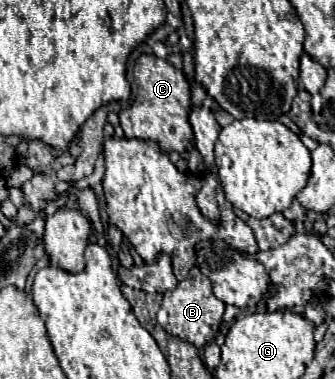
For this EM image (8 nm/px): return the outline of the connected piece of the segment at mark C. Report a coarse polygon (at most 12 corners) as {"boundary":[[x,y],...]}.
{"boundary":[[141,55],[137,97],[123,131],[167,153],[187,151],[189,83],[155,55]]}

